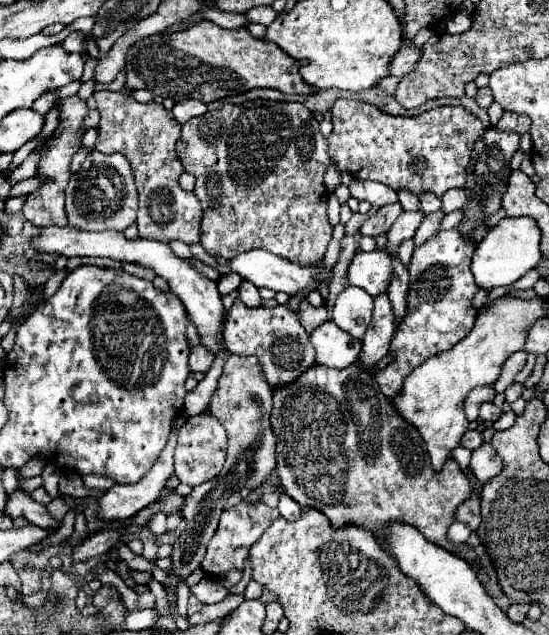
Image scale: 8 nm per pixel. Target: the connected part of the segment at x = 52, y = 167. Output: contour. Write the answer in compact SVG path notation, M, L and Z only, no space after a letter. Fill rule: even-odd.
M77 94L73 96L67 96L67 98L57 98L53 108L59 110L59 124L57 124L57 130L53 132L53 136L49 136L47 140L39 142L37 148L31 152L31 154L39 154L39 166L37 166L37 176L43 180L43 184L27 194L27 200L21 208L21 214L25 220L29 220L31 224L35 226L65 226L67 224L67 214L65 214L65 208L63 208L63 190L71 178L71 158L73 154L83 146L81 144L81 138L83 138L83 120L89 112L87 108L87 100L85 98L79 98Z

